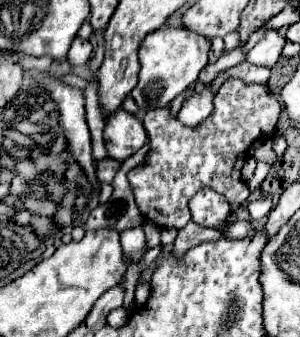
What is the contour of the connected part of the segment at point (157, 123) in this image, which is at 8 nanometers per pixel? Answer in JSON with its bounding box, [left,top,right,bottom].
[128,77,282,229]

